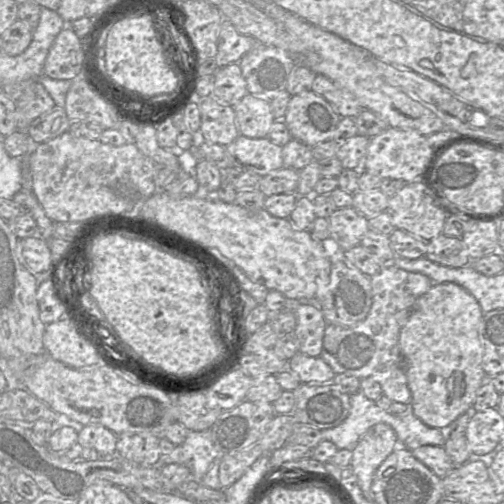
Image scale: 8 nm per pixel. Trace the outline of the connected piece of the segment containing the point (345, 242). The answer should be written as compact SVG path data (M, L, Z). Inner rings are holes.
M352 207L335 209L327 220L329 237L343 251L359 245L362 237L369 230L368 219Z

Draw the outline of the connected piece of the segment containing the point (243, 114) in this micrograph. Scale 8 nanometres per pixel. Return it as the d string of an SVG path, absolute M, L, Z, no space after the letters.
M245 95L233 106L239 135L249 138L265 138L275 121L269 100Z

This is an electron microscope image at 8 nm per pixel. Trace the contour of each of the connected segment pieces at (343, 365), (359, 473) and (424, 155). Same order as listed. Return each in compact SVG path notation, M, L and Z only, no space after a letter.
M394 265L384 266L370 280L373 297L367 317L351 327L327 324L319 357L331 367L335 375L372 378L380 384L383 395L392 402L410 405L411 393L398 346L399 333L414 303L431 288L433 282L423 274L406 271Z
M387 424L374 425L355 444L350 467L368 501L373 501L371 484L377 468L398 446L397 436Z
M386 127L381 133L371 137L366 155L362 163L361 172L410 182L425 182L425 177L436 154L438 146L431 147L427 136L412 129Z

